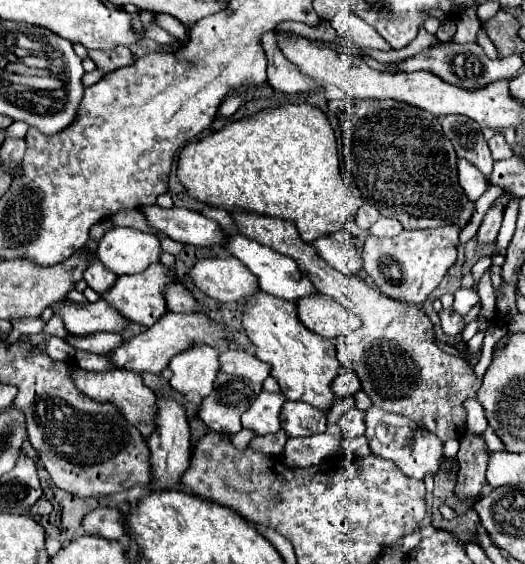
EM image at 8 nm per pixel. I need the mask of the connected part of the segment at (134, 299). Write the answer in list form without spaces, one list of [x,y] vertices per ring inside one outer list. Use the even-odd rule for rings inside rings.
[[[155,262],[145,272],[119,276],[117,282],[113,284],[113,288],[103,298],[131,322],[137,322],[137,324],[143,324],[149,328],[151,324],[155,324],[155,320],[159,320],[159,316],[163,316],[167,312],[165,288],[173,282],[175,282],[175,276],[169,272],[169,268],[165,268],[161,262]]]

